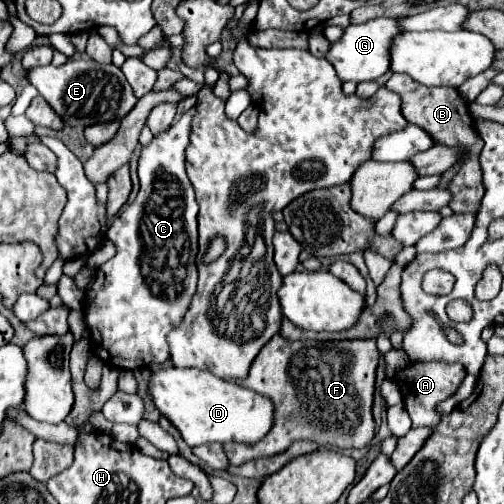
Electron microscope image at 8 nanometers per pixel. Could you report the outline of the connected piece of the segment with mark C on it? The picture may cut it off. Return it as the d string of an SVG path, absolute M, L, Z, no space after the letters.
M196 105L182 115L182 121L174 123L166 133L160 133L148 147L142 149L138 159L140 191L136 195L136 201L128 209L124 209L118 219L112 221L106 233L106 237L116 245L116 255L102 267L98 267L96 279L90 285L92 289L88 289L86 293L84 317L88 327L92 329L92 349L102 361L114 365L116 369L162 365L170 357L166 335L182 323L192 295L196 293L198 271L194 261L198 253L198 203L184 165L184 151L190 143L194 115Z

